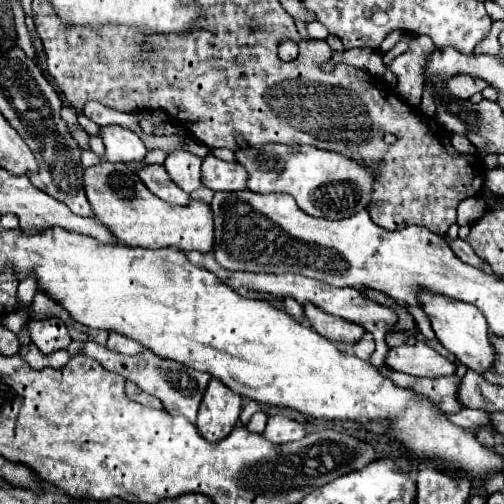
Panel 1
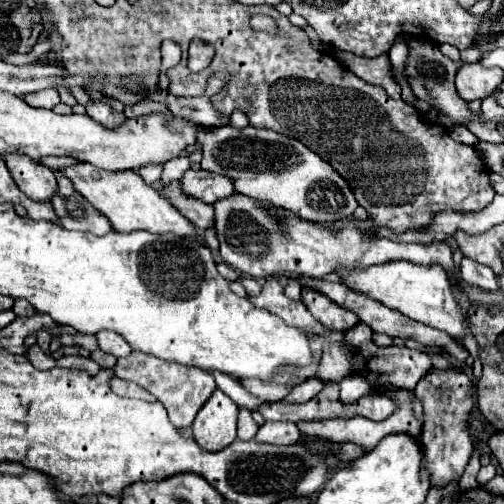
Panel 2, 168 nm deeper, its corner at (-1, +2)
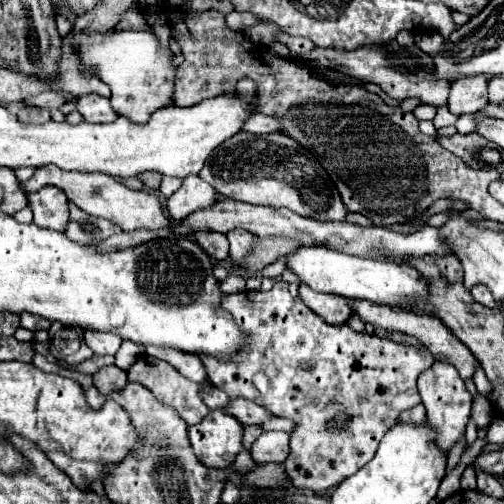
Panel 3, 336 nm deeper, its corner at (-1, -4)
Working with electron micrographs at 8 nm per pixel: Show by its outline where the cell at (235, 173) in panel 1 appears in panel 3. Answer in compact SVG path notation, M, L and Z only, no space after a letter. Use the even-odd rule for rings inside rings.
M190 175L184 179L182 187L166 199L164 207L172 221L180 221L202 207L214 205L214 197L216 191L206 181L202 181L198 175Z

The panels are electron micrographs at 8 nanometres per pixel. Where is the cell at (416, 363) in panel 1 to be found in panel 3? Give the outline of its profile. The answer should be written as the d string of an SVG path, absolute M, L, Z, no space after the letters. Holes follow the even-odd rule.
M278 281L266 293L242 291L222 295L222 309L234 315L248 339L242 345L240 355L230 359L230 363L210 359L208 355L200 355L200 359L206 367L208 381L214 387L226 391L230 397L250 399L260 407L266 407L274 417L296 423L296 429L290 433L290 455L284 461L286 473L290 473L290 481L300 491L328 491L362 469L374 457L382 435L398 423L400 413L420 403L416 379L434 363L434 357L424 351L424 347L418 349L392 343L390 339L380 339L364 331L352 331L348 325L328 325L310 311L300 297L292 297L286 287L288 283ZM338 411L346 411L350 419L346 419L340 431L334 431L330 419L338 419Z

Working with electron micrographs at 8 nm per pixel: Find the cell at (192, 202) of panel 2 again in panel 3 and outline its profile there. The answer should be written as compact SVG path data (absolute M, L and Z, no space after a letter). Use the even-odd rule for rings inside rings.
M198 231L196 241L210 257L228 259L228 239L226 239L226 235L212 233L212 231Z

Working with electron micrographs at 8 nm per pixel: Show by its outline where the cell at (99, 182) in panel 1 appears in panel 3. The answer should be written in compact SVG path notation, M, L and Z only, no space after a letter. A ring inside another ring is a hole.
M38 167L36 173L28 181L20 183L24 193L40 191L44 185L54 185L54 187L62 189L70 203L74 203L76 207L80 207L82 211L86 211L94 217L102 217L102 219L108 219L108 221L116 223L122 231L138 231L138 229L156 231L156 229L170 227L170 219L164 215L162 203L156 195L152 195L148 191L132 191L132 189L124 187L122 183L118 183L110 175L62 171L58 167Z

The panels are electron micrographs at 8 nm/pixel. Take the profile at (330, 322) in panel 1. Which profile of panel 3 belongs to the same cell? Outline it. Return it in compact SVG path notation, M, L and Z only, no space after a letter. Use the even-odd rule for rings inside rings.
M300 285L300 299L326 323L330 325L342 325L352 315L352 309L348 305L348 299L342 295L330 295L330 293L318 293L312 291L308 285Z

